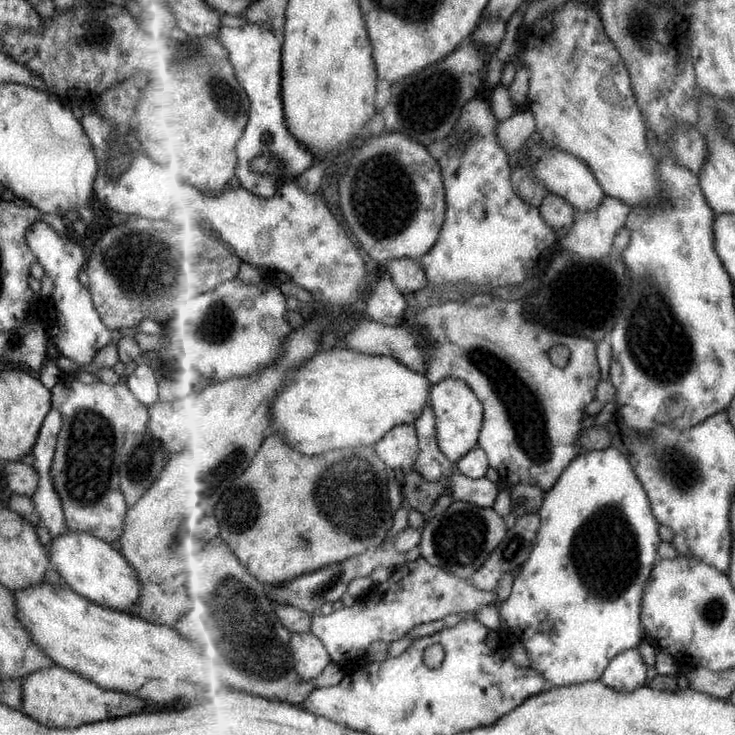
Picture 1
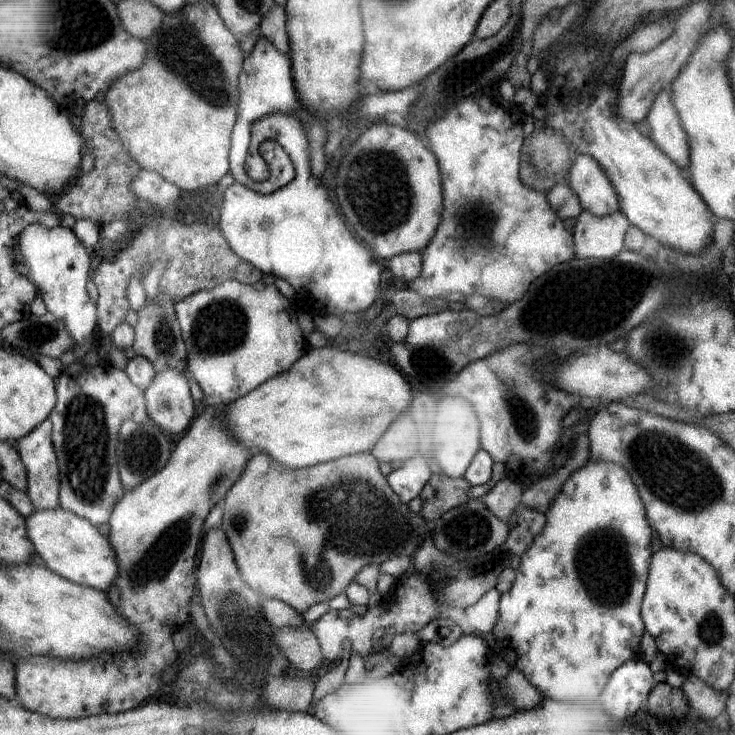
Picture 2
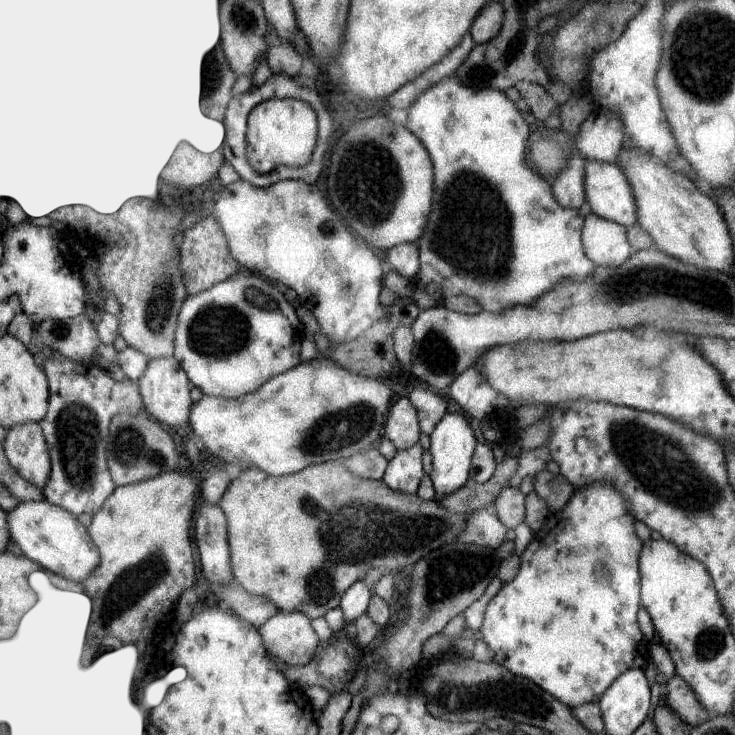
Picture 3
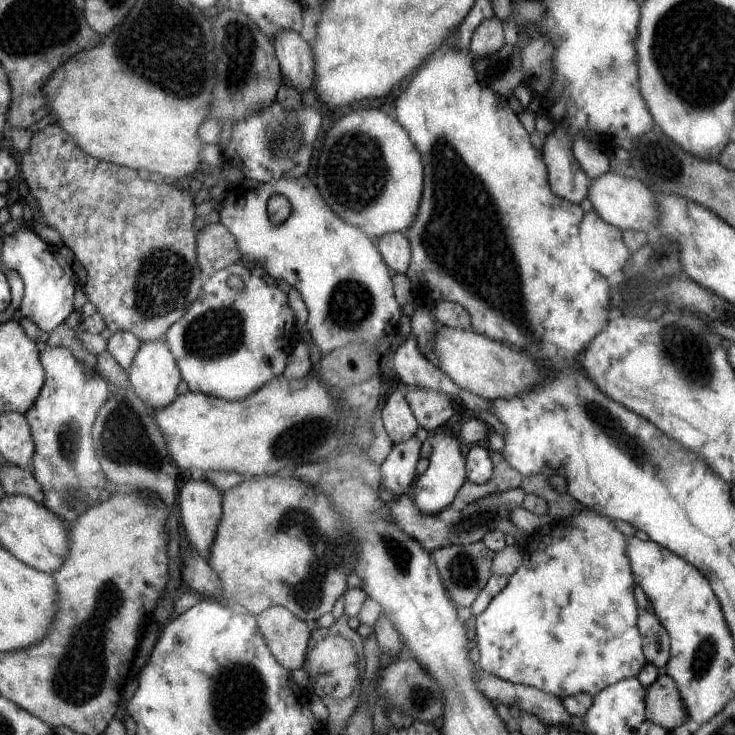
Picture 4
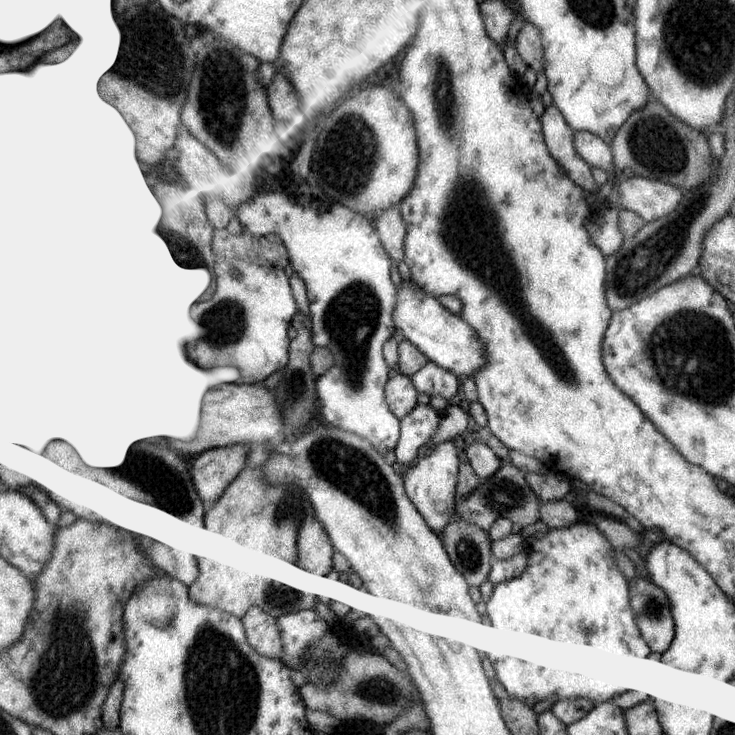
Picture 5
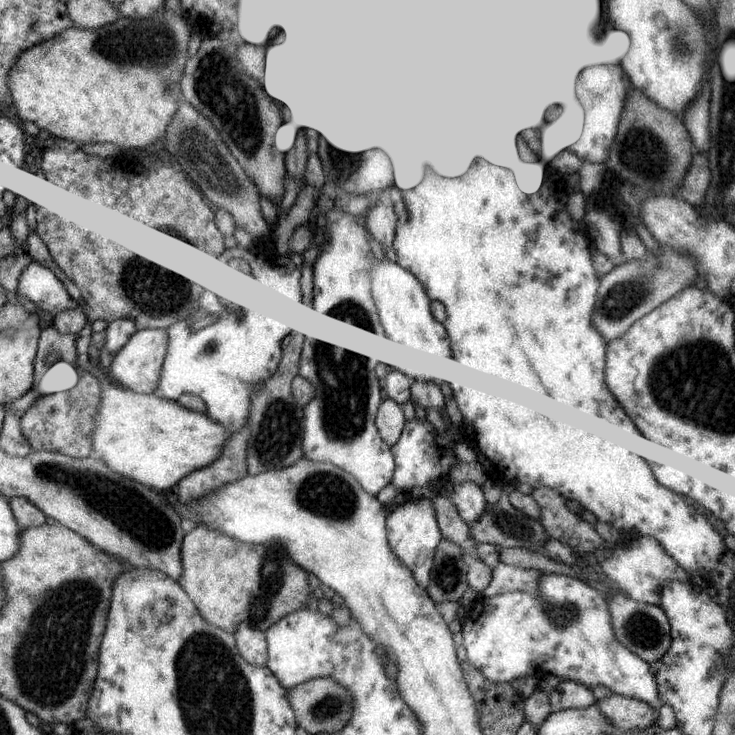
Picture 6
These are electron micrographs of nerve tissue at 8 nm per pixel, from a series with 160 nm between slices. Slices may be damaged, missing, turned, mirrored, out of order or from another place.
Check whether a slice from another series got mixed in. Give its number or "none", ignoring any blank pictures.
none

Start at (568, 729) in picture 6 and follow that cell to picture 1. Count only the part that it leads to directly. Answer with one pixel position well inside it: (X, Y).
(628, 672)

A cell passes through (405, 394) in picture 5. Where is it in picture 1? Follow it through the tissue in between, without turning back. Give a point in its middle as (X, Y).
(400, 449)

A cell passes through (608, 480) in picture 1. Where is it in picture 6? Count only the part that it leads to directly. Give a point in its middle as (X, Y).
(508, 636)

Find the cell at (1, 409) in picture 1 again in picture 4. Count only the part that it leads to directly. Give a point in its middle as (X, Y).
(1, 371)

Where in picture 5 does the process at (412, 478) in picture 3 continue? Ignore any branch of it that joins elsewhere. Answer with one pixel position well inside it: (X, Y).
(420, 425)

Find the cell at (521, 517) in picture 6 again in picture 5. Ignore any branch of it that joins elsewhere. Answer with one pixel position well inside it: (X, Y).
(506, 495)

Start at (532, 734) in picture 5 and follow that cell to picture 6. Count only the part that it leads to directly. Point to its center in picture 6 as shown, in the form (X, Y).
(502, 710)

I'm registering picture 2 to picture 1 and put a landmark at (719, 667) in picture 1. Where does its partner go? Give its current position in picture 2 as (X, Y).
(719, 671)

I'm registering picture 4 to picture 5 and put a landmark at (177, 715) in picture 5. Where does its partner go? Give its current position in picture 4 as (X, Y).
(183, 711)

